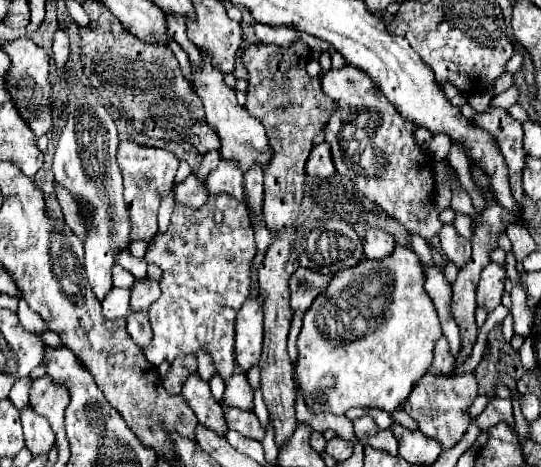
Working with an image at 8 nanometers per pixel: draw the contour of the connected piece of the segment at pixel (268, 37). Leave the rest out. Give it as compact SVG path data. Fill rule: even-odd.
M255 23L255 35L261 43L275 43L279 47L289 47L299 39L291 27L265 27L263 23Z

